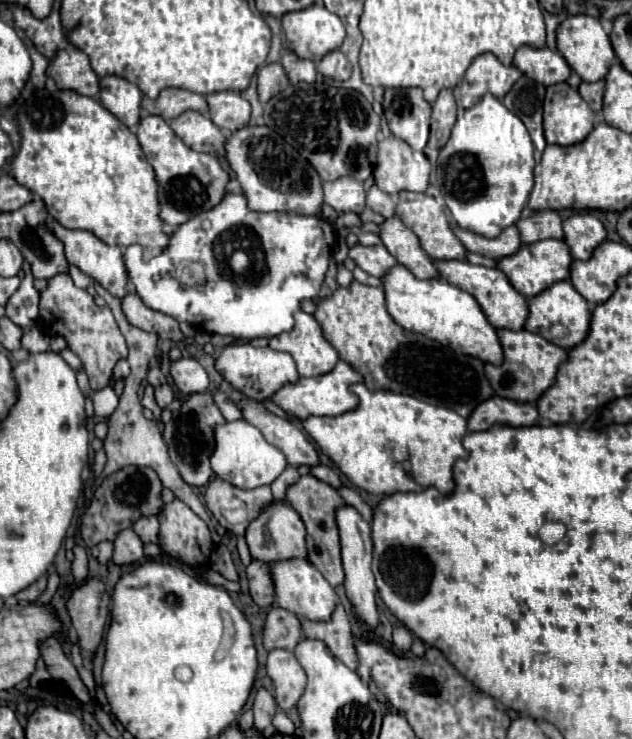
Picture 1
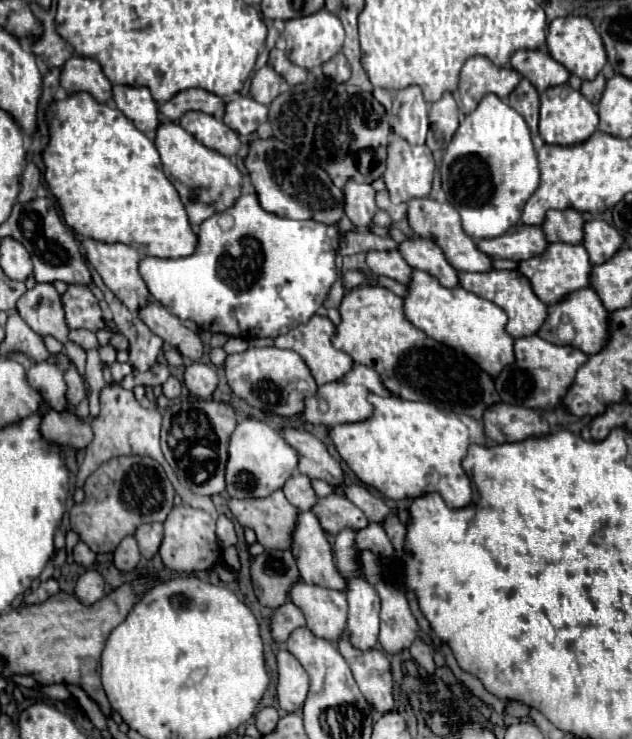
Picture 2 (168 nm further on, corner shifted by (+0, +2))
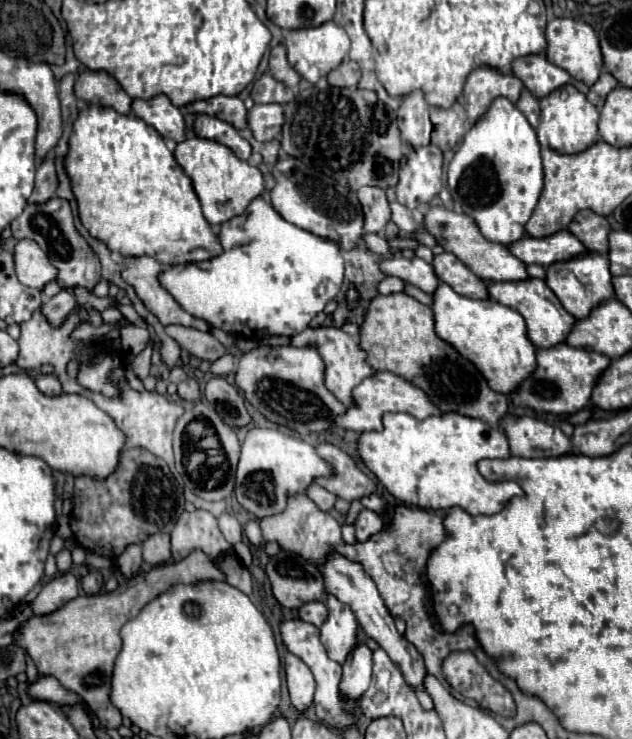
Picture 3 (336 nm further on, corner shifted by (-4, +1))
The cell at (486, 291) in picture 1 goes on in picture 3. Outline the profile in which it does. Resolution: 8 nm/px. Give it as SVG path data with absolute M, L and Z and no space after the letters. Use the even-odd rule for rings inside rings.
M527 279L527 281L511 281L511 283L489 283L489 295L499 301L501 305L507 305L515 311L519 311L527 323L527 335L533 341L535 347L555 347L555 343L563 343L569 331L575 327L577 319L569 315L557 295L547 287L543 279Z

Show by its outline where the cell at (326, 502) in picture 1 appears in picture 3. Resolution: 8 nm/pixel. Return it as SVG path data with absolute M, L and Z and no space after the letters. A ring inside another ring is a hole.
M363 509L355 521L355 529L357 529L357 539L359 541L367 541L373 533L379 533L383 527L381 517L375 511Z

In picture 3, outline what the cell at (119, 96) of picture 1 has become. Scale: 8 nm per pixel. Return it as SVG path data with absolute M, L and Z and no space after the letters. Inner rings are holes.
M157 95L149 101L135 99L133 113L139 119L143 119L147 125L155 127L165 139L171 139L175 143L181 143L187 139L183 113L167 99L167 95Z

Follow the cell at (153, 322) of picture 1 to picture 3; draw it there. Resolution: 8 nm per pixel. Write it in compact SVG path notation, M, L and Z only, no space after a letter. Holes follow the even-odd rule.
M167 325L167 333L181 345L181 349L185 349L201 361L213 363L227 353L227 349L211 333L203 333L199 329L183 325Z

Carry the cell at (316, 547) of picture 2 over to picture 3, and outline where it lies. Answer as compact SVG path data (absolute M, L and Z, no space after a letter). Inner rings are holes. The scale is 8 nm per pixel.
M337 553L329 555L329 559L325 561L325 565L319 565L319 569L323 571L327 593L333 593L341 603L345 603L345 605L351 607L353 615L359 621L359 627L363 627L363 631L367 631L367 637L375 639L379 643L379 647L391 657L391 661L399 667L399 671L405 677L405 683L415 691L419 703L425 709L433 709L433 699L427 695L427 691L423 687L423 679L427 677L423 657L419 655L419 651L415 649L415 645L409 643L409 641L405 641L405 637L397 631L395 621L393 621L387 605L383 603L383 599L381 599L379 591L377 591L377 585L373 583L373 579L363 571L363 567L359 563L353 563L353 561L345 559L343 555L337 555Z

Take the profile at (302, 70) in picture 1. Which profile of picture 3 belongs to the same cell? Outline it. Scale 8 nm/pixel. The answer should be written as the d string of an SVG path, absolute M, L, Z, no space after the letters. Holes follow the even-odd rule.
M277 45L277 47L271 49L271 55L269 55L269 73L271 73L273 79L279 79L287 87L295 87L301 81L299 73L287 61L285 45Z

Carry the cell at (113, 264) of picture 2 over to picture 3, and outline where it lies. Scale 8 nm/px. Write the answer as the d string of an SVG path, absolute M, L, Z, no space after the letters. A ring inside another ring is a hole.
M127 257L127 269L123 271L123 279L135 287L141 301L149 307L149 311L163 325L185 325L195 327L199 331L211 331L211 325L203 319L197 319L183 311L179 303L161 287L159 273L161 263L153 257Z

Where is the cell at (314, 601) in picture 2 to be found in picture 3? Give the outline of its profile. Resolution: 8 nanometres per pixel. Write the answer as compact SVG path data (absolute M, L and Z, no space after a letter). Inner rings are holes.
M327 595L325 603L329 607L329 619L321 625L321 643L325 645L327 655L343 665L343 659L351 653L351 647L359 643L359 625L353 611L335 595Z

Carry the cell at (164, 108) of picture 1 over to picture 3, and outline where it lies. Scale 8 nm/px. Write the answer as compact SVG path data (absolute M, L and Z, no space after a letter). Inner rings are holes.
M217 95L217 97L205 99L205 101L195 101L187 109L191 113L205 113L205 115L219 117L219 119L231 123L233 127L237 127L239 131L247 129L247 107L243 105L243 101L239 97Z

